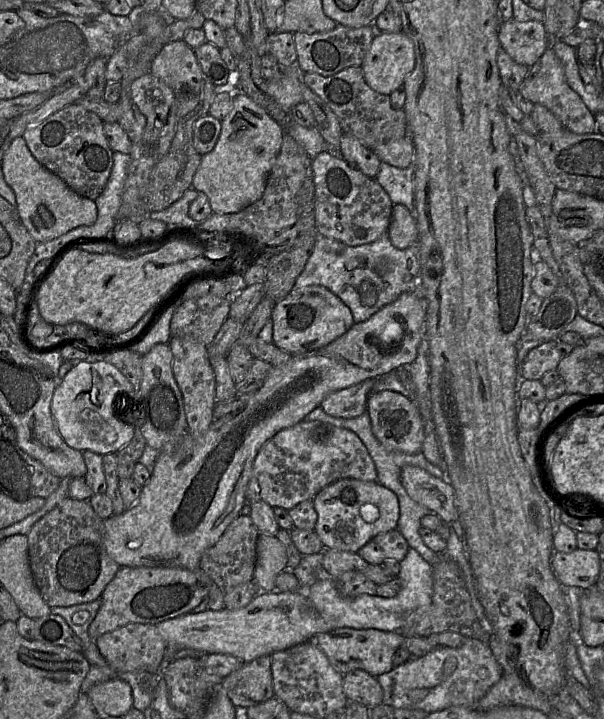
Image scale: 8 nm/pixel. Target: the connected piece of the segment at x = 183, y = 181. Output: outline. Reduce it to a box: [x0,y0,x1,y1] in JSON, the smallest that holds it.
[117,40,216,222]

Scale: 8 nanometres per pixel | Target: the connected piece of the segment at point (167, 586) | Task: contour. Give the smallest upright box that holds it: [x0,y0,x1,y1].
[89,567,214,640]

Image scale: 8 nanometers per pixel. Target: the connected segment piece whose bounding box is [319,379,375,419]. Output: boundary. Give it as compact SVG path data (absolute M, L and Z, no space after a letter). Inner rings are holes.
M375 379L333 392L326 396L320 406L335 418L356 418L366 412L367 400L372 393Z

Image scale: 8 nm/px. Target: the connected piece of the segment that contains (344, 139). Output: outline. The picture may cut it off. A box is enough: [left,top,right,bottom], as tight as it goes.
[338,133,381,178]

